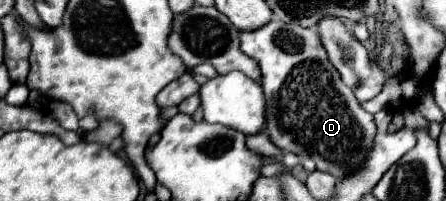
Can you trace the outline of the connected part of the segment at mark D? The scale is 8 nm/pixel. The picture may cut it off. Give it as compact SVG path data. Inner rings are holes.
M273 20L265 24L265 28L241 32L241 50L261 66L261 86L267 98L267 132L277 148L281 148L283 152L311 156L317 164L317 170L331 172L331 176L335 176L337 180L343 180L345 176L351 176L365 166L365 158L373 148L373 136L377 134L373 114L363 110L353 92L343 84L337 68L333 68L331 60L327 58L321 36L317 36L317 28L303 28L299 24Z

